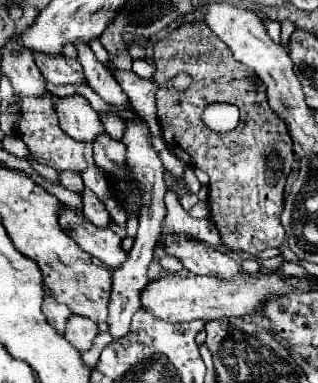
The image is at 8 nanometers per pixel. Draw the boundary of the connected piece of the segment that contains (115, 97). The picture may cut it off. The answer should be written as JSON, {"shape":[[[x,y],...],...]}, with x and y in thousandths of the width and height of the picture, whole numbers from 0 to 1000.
{"shape":[[[239,117],[239,133],[245,133],[245,164],[264,180],[264,201],[270,201],[277,222],[346,274],[403,279],[403,290],[415,290],[415,274],[409,274],[396,243],[384,238],[371,211],[352,201],[352,191],[302,154],[283,117]]]}

